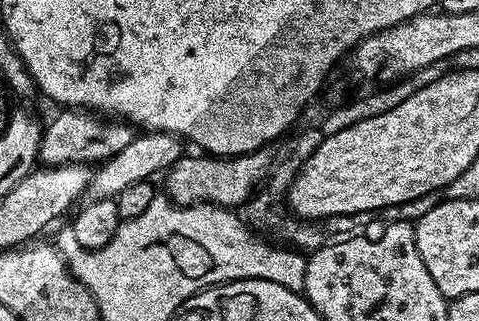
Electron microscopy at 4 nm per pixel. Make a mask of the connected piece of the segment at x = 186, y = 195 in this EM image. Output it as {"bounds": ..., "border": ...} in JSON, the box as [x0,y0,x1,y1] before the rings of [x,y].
{"bounds":[164,149,270,208],"border":[[[264,149],[252,151],[249,155],[231,157],[190,155],[181,157],[166,172],[168,180],[165,181],[164,187],[168,191],[165,192],[167,198],[177,207],[191,207],[193,203],[214,203],[218,207],[239,208],[252,198],[253,192],[265,182],[270,171],[270,155]]]}

